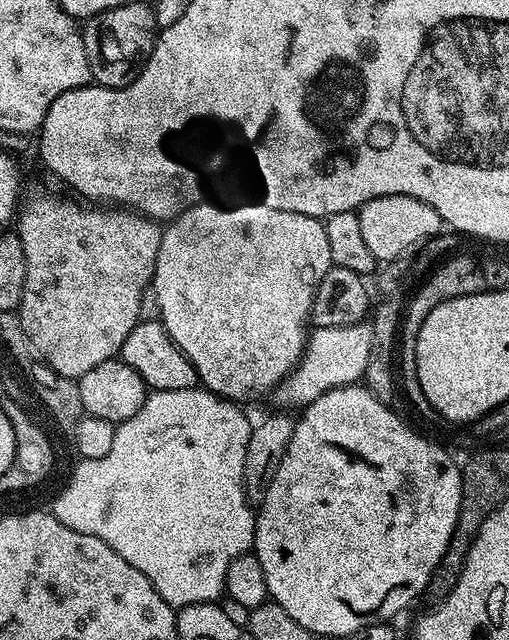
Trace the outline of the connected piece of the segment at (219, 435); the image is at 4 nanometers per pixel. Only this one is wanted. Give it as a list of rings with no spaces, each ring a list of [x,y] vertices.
[[[199,386],[190,389],[178,389],[177,391],[152,391],[145,399],[142,409],[134,413],[126,422],[117,426],[114,433],[114,445],[110,453],[101,459],[80,459],[77,467],[73,469],[68,484],[60,491],[60,496],[50,506],[51,514],[55,515],[62,525],[74,529],[78,533],[86,533],[100,539],[101,544],[107,550],[118,553],[122,561],[134,565],[138,573],[142,573],[154,585],[154,589],[174,609],[186,605],[198,605],[199,603],[216,603],[219,595],[225,594],[224,582],[226,581],[226,569],[239,555],[249,554],[253,550],[256,541],[256,516],[253,504],[249,503],[244,492],[244,470],[246,469],[246,445],[250,445],[250,433],[253,420],[244,416],[245,408],[237,405],[230,399],[224,399],[214,392],[201,389]]]

